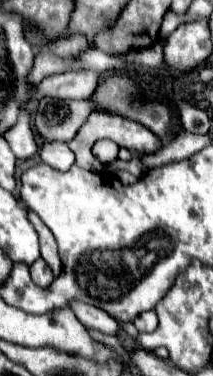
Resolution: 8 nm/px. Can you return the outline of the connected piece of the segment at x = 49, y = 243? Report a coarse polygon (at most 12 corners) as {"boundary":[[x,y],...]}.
{"boundary":[[27,210],[27,218],[33,224],[39,242],[41,258],[59,276],[57,244],[51,230],[37,218],[33,210]]}

